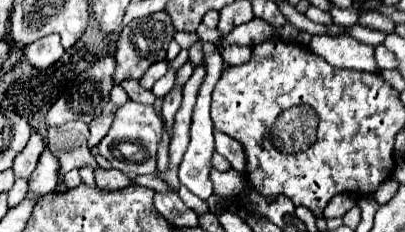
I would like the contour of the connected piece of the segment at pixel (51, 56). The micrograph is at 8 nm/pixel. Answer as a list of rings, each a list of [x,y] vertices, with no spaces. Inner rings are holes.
[[[58,34],[44,36],[44,38],[36,40],[36,42],[32,42],[30,46],[26,46],[26,60],[32,66],[40,68],[40,70],[44,70],[44,68],[52,66],[54,62],[58,62],[62,54],[64,54],[64,48],[60,44]]]

